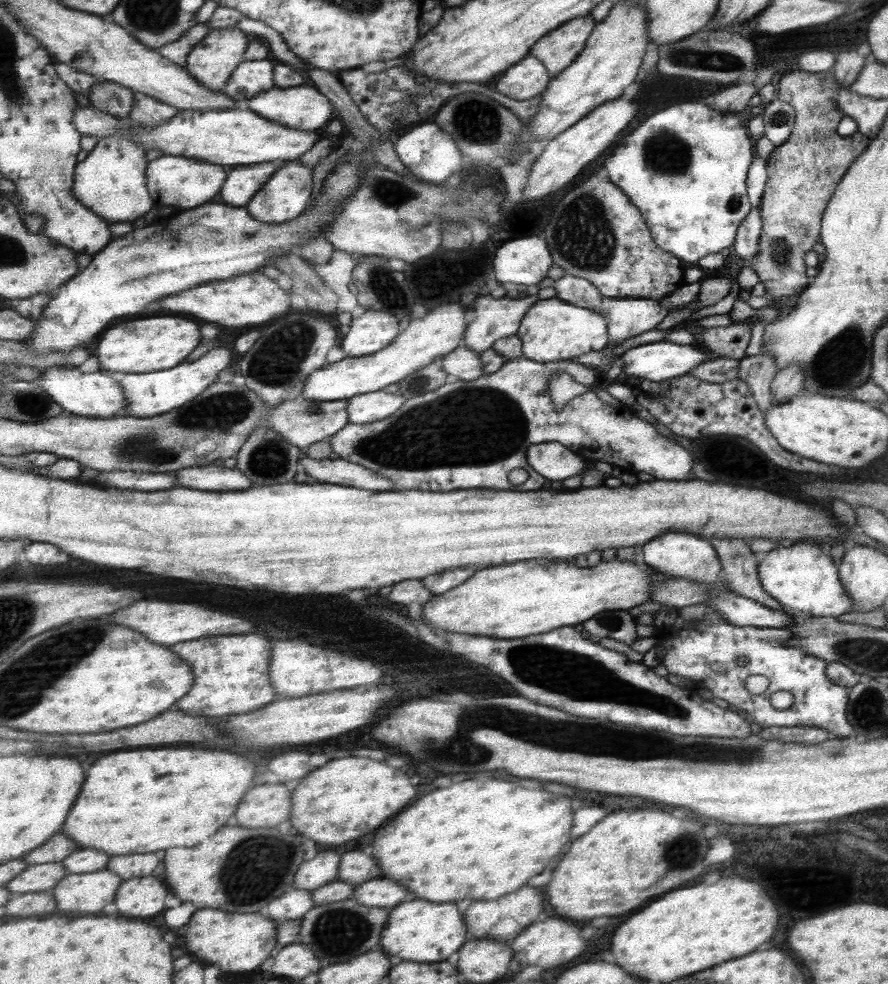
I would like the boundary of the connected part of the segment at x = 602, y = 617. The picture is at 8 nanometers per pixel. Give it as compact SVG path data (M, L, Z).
M604 610L590 621L584 622L582 626L584 633L601 639L614 638L628 645L633 645L639 640L636 617L626 610Z

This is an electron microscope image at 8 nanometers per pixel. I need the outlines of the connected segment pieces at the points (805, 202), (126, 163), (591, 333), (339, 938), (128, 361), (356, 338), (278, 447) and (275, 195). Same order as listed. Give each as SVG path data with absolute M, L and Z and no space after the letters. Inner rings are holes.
M795 70L786 73L780 79L781 80L779 84L777 84L777 87L775 88L774 98L786 102L787 104L789 104L789 106L793 107L795 116L794 123L790 128L790 133L789 136L787 137L787 140L781 146L774 147L774 149L770 152L770 155L766 159L766 173L768 177L760 200L760 204L758 206L760 212L759 218L761 218L761 232L758 238L757 252L748 260L747 264L746 260L743 259L739 259L736 262L738 264L737 268L738 271L744 266L748 266L751 270L753 270L754 273L758 276L758 281L761 282L761 284L763 284L764 292L771 295L775 299L779 299L781 298L781 296L797 295L806 288L806 284L808 283L809 278L805 275L806 265L804 262L804 258L805 254L811 251L811 246L813 246L815 242L819 242L822 230L821 228L822 214L825 212L826 206L830 202L830 198L834 193L835 187L838 185L838 182L842 180L842 176L846 173L846 170L850 168L851 164L853 164L853 161L859 155L862 154L862 152L867 148L867 145L869 144L869 141L864 135L854 134L852 138L846 138L837 133L836 126L838 125L838 122L841 120L844 114L840 111L840 108L836 103L836 98L838 98L837 94L835 94L836 81L830 72L826 72L825 74L824 73L809 74L808 72Z
M121 129L114 137L100 139L87 157L76 166L74 197L109 224L135 222L158 207L148 186L149 163L147 149L137 144L127 129Z
M559 297L539 299L522 320L518 337L523 341L524 356L535 362L559 362L603 350L610 341L608 320L600 312L578 307Z
M355 898L341 902L316 906L303 918L301 926L301 942L319 954L319 960L323 962L323 968L349 962L369 950L379 950L381 942L381 930L385 928L385 922L389 918L389 910L383 908L367 908L361 906Z
M155 316L143 320L131 320L117 328L107 330L97 346L100 370L124 372L126 374L141 374L169 370L177 364L185 362L185 358L201 344L201 330L199 324L183 318L173 316Z
M371 310L353 319L341 347L348 357L369 356L386 349L403 329L403 323L393 314Z
M262 425L255 430L255 433L251 434L251 438L246 442L245 448L236 457L239 464L235 467L243 471L243 474L246 474L247 478L251 478L251 482L255 482L257 486L271 486L271 484L295 482L295 476L302 469L301 458L303 458L301 449L287 442L269 425Z
M289 164L289 166L285 166L285 168L275 172L271 180L263 187L261 195L254 198L247 208L259 222L283 224L295 221L295 218L301 217L311 204L310 200L314 193L314 183L312 169L305 168L305 165L301 166L301 164Z

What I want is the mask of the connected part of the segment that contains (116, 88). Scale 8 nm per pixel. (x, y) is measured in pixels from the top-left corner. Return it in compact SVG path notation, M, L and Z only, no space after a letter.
M103 81L93 87L89 94L90 104L97 110L107 111L117 118L130 119L130 114L136 105L134 91L119 84Z

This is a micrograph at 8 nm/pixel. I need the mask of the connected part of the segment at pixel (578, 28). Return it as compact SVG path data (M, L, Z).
M591 16L570 20L538 40L530 54L542 59L551 79L557 79L586 49L587 41L597 25L598 22Z

